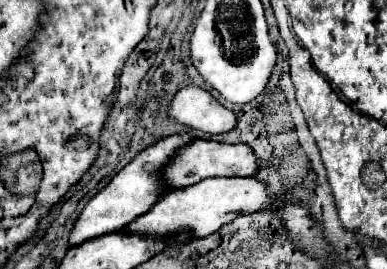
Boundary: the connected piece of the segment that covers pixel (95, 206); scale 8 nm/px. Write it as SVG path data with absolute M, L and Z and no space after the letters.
M189 134L167 136L167 138L159 140L157 144L139 152L125 168L121 168L113 176L113 180L85 204L85 208L81 210L79 218L73 224L73 230L69 234L69 246L83 244L85 240L93 240L97 236L117 232L117 230L125 228L127 222L131 222L137 216L141 216L143 212L147 212L155 204L155 200L159 200L159 196L163 194L163 188L159 188L159 184L155 186L155 180L159 180L159 168L167 162L167 156L171 156L171 152L175 152L175 148L181 148L181 144L187 144L187 140L193 140L193 136L189 136Z

